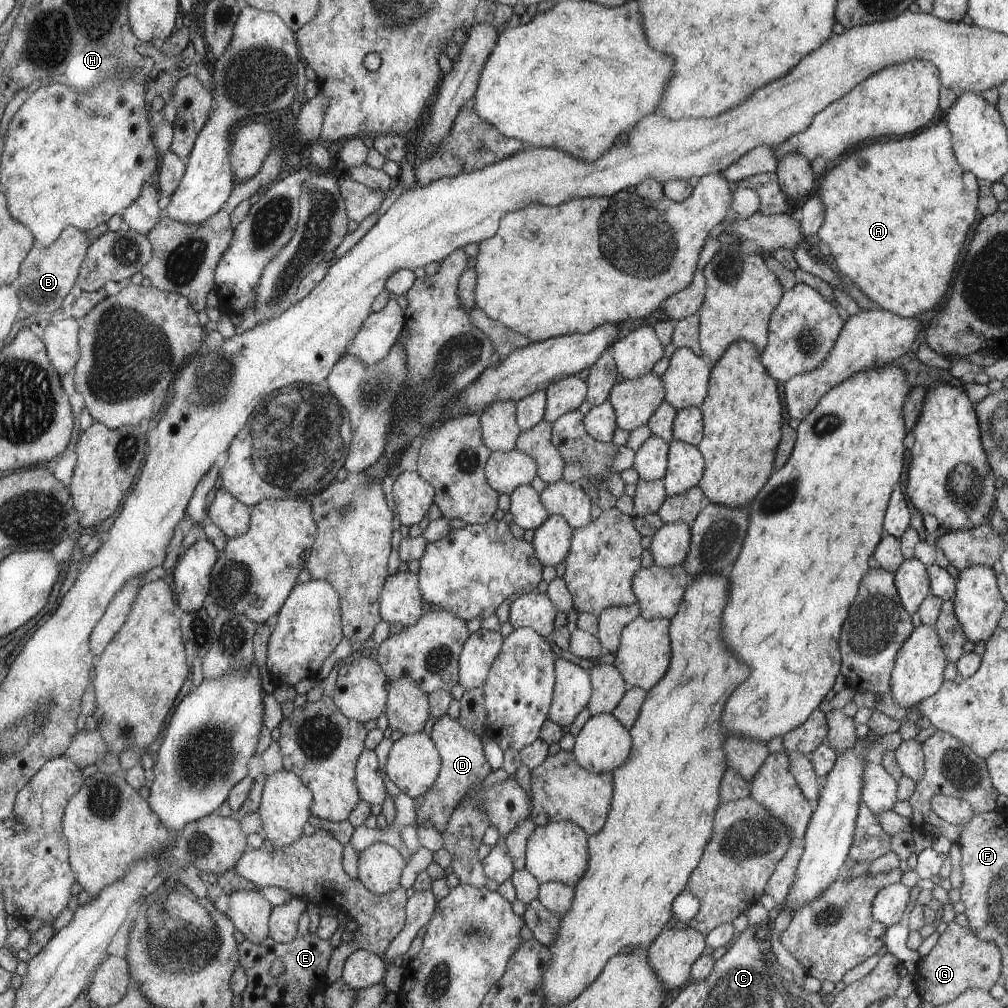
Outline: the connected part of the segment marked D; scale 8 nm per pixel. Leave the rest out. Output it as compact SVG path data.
M449 715L441 716L434 724L430 738L438 750L442 764L436 782L422 797L414 798L416 826L426 824L425 822L428 821L438 832L444 834L462 796L465 796L468 788L482 782L490 774L490 764L482 752L480 738L474 732L462 728L458 719L450 718Z

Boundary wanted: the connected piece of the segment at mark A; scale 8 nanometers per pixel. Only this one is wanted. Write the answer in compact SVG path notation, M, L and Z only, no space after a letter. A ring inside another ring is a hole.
M946 122L933 123L928 130L923 130L914 134L914 136L904 136L900 140L886 140L886 142L872 142L872 144L864 144L862 148L850 152L840 164L828 167L826 172L817 181L817 187L813 192L820 196L822 204L824 204L826 216L817 236L820 242L825 242L830 248L830 262L834 269L845 279L850 281L853 286L858 287L870 300L876 302L884 310L892 311L894 314L908 318L908 316L916 316L918 312L926 312L930 308L934 308L940 298L946 294L952 282L952 274L954 274L954 266L958 261L964 240L968 236L968 231L976 220L976 212L978 212L977 200L979 195L978 179L972 172L965 171L962 165L956 160L952 148L952 135Z

